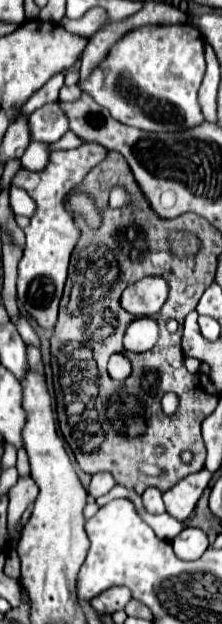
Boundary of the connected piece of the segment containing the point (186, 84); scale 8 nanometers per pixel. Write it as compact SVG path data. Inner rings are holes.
M190 22L176 26L142 26L140 30L132 30L124 34L120 42L112 44L106 58L92 70L86 80L80 80L78 86L82 92L90 94L100 106L108 108L110 114L126 126L134 126L148 132L186 130L204 122L198 104L198 88L206 70L204 44L200 30Z

